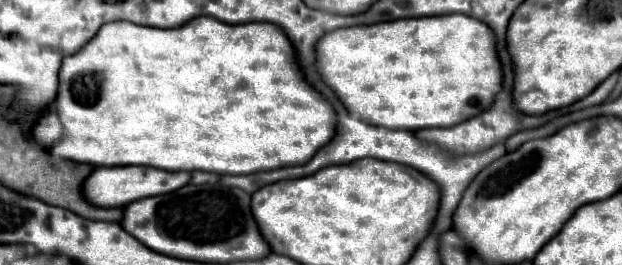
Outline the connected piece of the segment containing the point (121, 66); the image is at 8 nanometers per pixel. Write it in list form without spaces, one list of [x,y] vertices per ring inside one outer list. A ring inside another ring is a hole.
[[[200,16],[192,18],[180,28],[148,28],[130,22],[112,22],[104,24],[98,34],[88,42],[80,52],[66,56],[60,68],[60,90],[58,98],[52,102],[50,114],[34,126],[36,140],[54,156],[68,158],[74,162],[84,162],[92,166],[152,166],[160,170],[204,170],[218,174],[254,174],[266,172],[280,166],[296,166],[300,162],[308,162],[316,150],[332,142],[332,134],[336,134],[334,124],[334,108],[332,104],[306,82],[306,76],[298,64],[296,50],[292,50],[292,42],[284,38],[284,30],[280,26],[272,26],[270,22],[248,22],[244,26],[228,26],[226,22],[216,22],[216,18]]]

